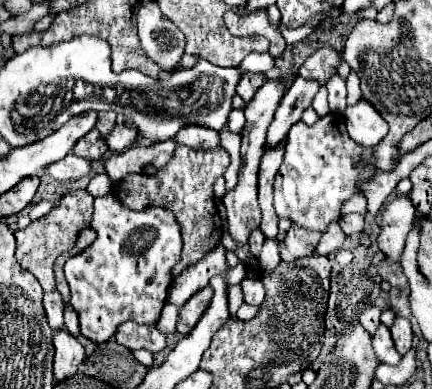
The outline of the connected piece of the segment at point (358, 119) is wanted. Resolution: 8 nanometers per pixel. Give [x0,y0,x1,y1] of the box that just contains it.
[343,100,387,146]

